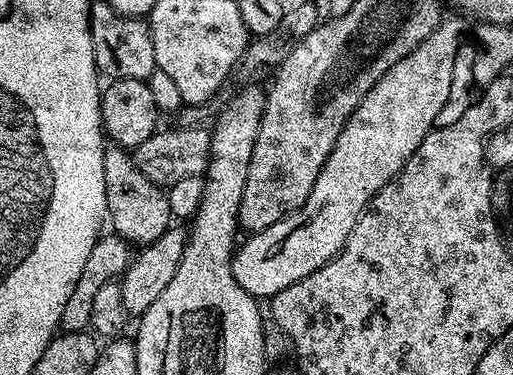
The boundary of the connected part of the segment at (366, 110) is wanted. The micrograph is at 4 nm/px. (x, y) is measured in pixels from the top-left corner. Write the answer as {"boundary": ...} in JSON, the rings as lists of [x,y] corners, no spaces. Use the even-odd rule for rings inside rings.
{"boundary":[[[443,24],[435,28],[432,36],[424,40],[415,50],[408,52],[393,68],[376,83],[364,96],[352,112],[348,124],[340,132],[320,176],[316,176],[316,184],[312,184],[312,192],[308,192],[308,200],[299,210],[294,210],[285,218],[264,228],[260,232],[250,234],[247,242],[237,247],[231,258],[232,276],[236,276],[236,284],[244,288],[254,298],[269,300],[284,288],[296,284],[296,280],[304,280],[304,276],[312,276],[324,264],[328,264],[346,246],[352,228],[360,220],[370,201],[386,187],[404,168],[406,161],[420,148],[424,136],[435,129],[438,117],[454,90],[454,65],[458,62],[458,34]]]}

